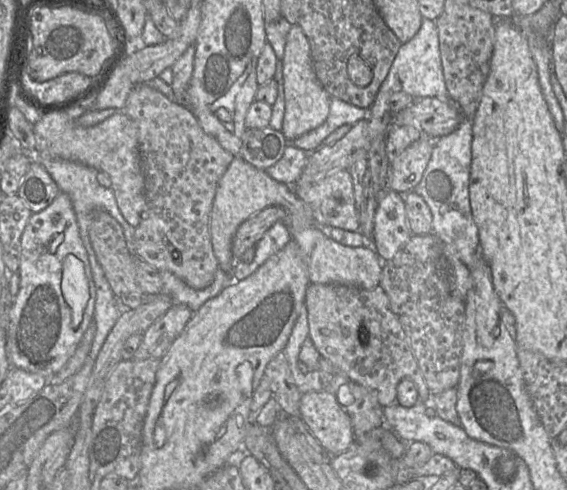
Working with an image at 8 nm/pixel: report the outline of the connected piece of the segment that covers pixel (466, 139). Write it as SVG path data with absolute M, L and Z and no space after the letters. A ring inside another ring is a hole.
M462 119L458 127L450 134L435 140L430 161L415 192L421 196L431 210L432 233L443 244L453 244L463 263L471 272L478 265L481 255L478 227L473 219L469 180L472 162L472 120Z

